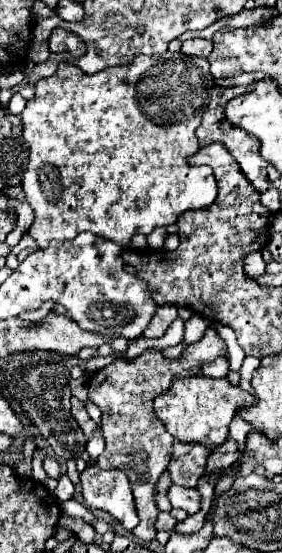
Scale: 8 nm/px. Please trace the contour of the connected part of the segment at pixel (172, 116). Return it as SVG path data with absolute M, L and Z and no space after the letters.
M137 55L129 65L107 67L93 75L83 73L77 65L59 63L55 75L39 79L35 97L21 113L23 139L29 147L29 165L21 187L35 213L29 235L37 245L45 249L47 241L65 241L91 231L127 249L133 235L149 235L155 227L175 223L183 211L209 207L217 197L213 170L189 165L187 157L199 149L195 129L207 109L213 81L209 61L187 55L171 59Z

